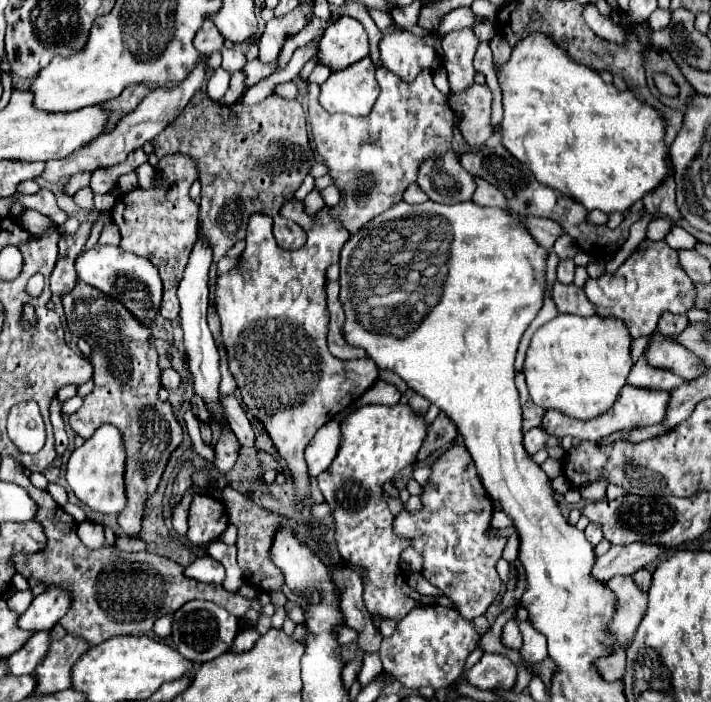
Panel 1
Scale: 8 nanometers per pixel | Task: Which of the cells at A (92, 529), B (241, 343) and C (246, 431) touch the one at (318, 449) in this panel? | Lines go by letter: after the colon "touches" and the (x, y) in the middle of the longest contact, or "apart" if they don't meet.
A: apart
B: touches (309, 442)
C: apart

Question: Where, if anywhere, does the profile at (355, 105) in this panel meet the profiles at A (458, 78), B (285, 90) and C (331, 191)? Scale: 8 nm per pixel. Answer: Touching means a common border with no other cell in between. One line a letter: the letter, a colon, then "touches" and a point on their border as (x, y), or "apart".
A: apart
B: apart
C: apart

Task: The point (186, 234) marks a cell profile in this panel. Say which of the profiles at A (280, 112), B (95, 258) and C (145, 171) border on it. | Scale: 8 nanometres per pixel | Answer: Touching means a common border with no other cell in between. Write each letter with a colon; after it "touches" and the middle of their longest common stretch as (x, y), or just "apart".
A: touches (185, 154)
B: touches (156, 269)
C: touches (152, 179)

